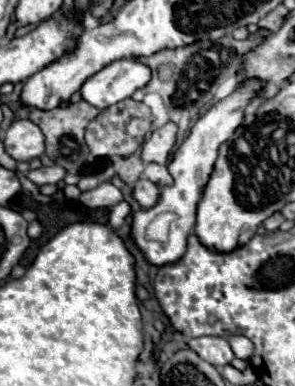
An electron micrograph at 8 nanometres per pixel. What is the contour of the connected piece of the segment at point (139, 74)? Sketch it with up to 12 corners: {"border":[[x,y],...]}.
{"border":[[114,61],[80,87],[96,109],[106,109],[146,87],[150,69]]}

